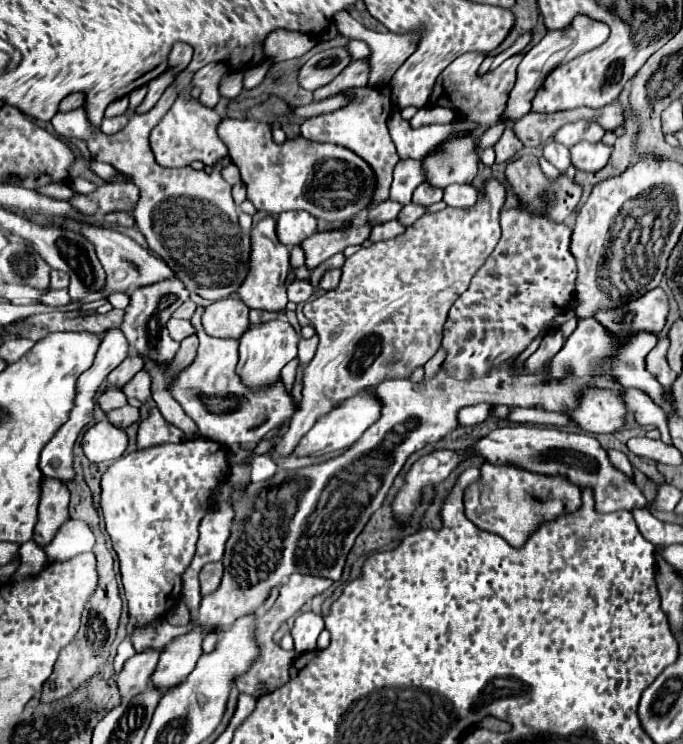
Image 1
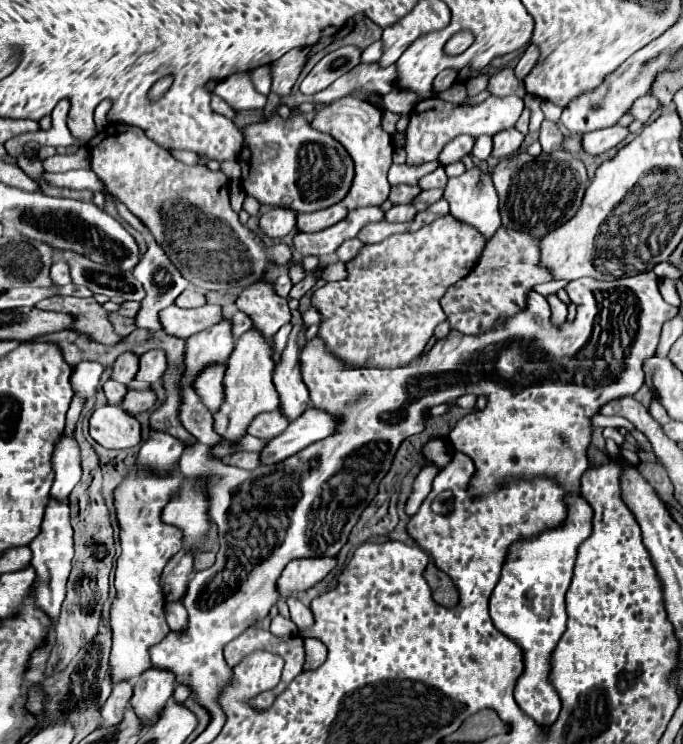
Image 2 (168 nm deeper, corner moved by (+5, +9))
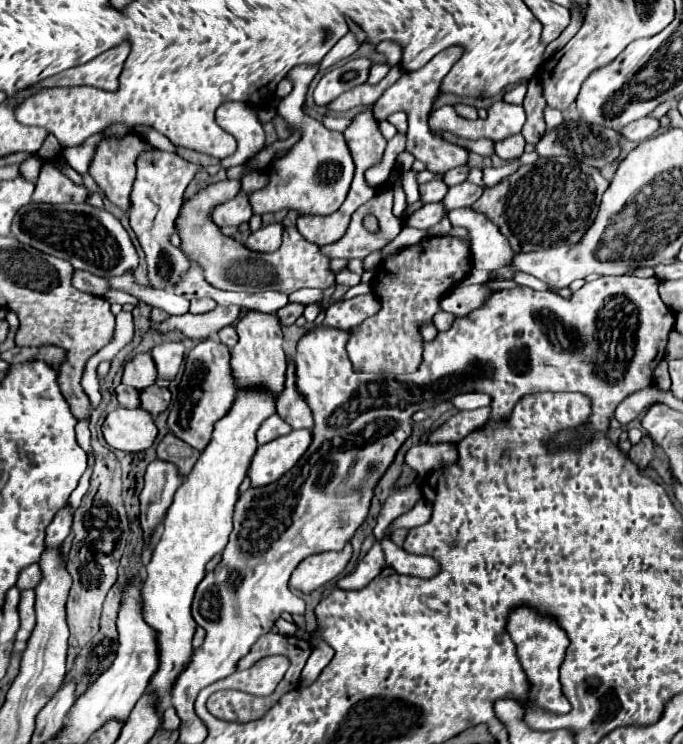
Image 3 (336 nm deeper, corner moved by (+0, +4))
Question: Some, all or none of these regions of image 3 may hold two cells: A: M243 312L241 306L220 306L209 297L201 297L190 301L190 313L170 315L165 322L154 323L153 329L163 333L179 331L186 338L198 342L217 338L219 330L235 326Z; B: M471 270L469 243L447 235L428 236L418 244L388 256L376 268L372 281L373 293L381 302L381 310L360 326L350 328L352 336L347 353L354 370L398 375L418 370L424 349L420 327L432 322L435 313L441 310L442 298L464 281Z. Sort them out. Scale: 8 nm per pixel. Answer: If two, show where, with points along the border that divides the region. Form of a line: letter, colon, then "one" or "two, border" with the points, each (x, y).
A: two, border (218, 305), (203, 313), (190, 313)
B: one

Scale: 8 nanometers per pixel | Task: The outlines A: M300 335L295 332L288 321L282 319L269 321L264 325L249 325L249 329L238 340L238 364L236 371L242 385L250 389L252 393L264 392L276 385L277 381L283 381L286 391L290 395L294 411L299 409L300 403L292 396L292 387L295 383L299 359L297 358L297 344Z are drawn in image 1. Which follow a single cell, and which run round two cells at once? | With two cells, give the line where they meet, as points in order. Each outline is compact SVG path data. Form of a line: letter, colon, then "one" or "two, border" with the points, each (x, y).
A: two, border (296, 358), (291, 359), (280, 370), (280, 379)

